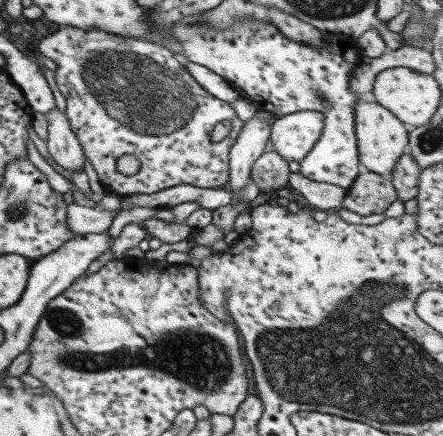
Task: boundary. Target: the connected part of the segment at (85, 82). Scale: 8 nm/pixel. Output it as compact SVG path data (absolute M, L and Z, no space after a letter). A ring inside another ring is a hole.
M62 26L56 32L49 34L39 41L37 50L42 56L49 57L51 61L55 62L57 86L63 94L63 97L65 97L66 114L68 115L72 132L81 142L86 158L91 161L91 165L93 165L102 185L106 189L119 195L125 194L126 196L130 196L136 193L154 194L158 191L183 184L201 188L218 188L220 185L229 181L230 149L237 141L242 127L244 126L244 122L235 114L232 104L217 99L217 97L203 89L201 85L198 85L197 81L194 81L192 75L189 73L189 70L184 66L185 61L181 57L175 55L167 46L144 39L121 37L120 35L110 34L103 30L84 30L75 26ZM219 121L232 121L233 128L222 141L213 142L211 140L211 132L215 129L215 125L217 125ZM127 154L135 156L141 161L141 169L137 175L130 175L127 177L119 173L115 167L117 159Z

